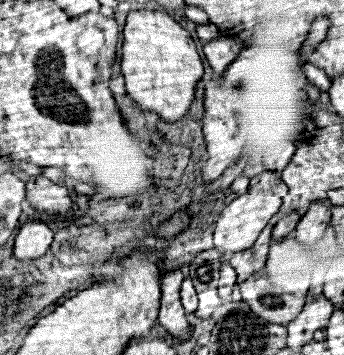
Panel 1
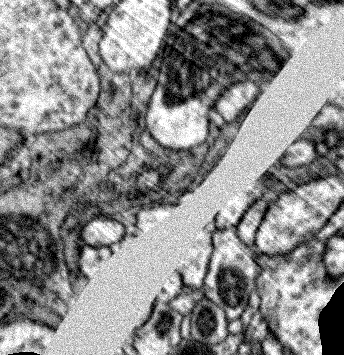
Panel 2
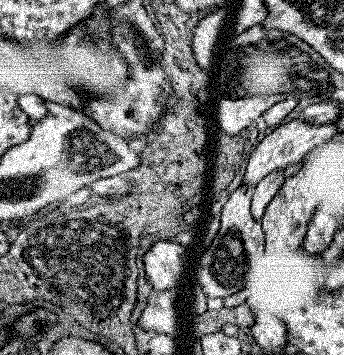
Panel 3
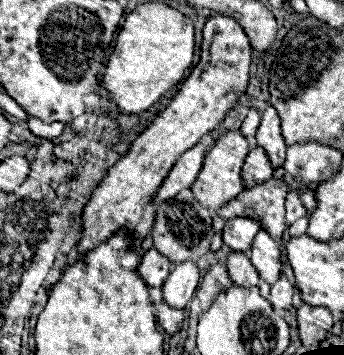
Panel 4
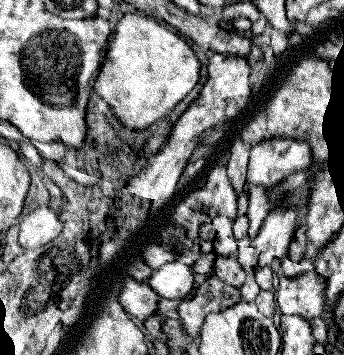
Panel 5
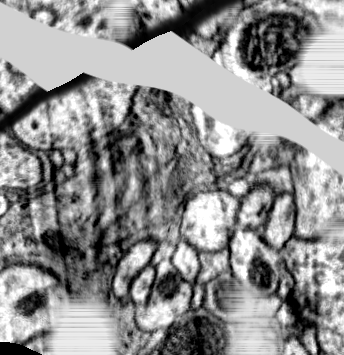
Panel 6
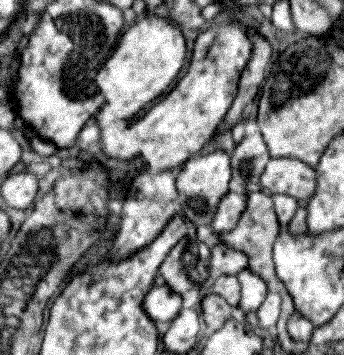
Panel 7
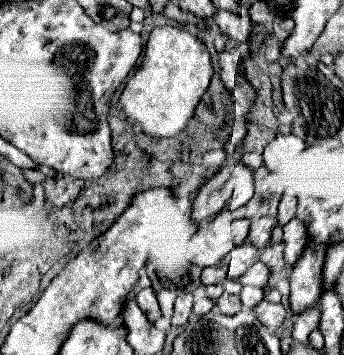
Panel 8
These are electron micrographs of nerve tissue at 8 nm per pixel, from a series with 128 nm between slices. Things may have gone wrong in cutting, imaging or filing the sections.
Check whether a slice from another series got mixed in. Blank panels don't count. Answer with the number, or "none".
none

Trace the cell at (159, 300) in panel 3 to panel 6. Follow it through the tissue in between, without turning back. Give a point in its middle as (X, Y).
(169, 298)

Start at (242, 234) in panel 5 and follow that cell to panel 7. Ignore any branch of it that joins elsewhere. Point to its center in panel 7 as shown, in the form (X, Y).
(286, 206)

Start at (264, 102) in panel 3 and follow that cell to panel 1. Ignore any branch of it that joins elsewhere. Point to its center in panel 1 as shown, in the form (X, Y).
(226, 125)

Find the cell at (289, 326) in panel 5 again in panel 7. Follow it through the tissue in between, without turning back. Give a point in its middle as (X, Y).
(299, 330)

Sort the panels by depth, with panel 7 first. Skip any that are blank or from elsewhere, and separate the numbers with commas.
7, 4, 5, 8, 1, 6, 2, 3

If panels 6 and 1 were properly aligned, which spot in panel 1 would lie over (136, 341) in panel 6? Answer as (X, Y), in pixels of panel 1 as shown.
(190, 339)

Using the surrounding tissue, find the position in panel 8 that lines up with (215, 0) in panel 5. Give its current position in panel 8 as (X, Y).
(225, 2)

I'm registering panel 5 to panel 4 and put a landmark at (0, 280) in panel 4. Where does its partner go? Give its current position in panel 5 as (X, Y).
(23, 318)

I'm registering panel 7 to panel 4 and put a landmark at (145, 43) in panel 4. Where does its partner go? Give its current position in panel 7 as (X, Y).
(145, 53)

